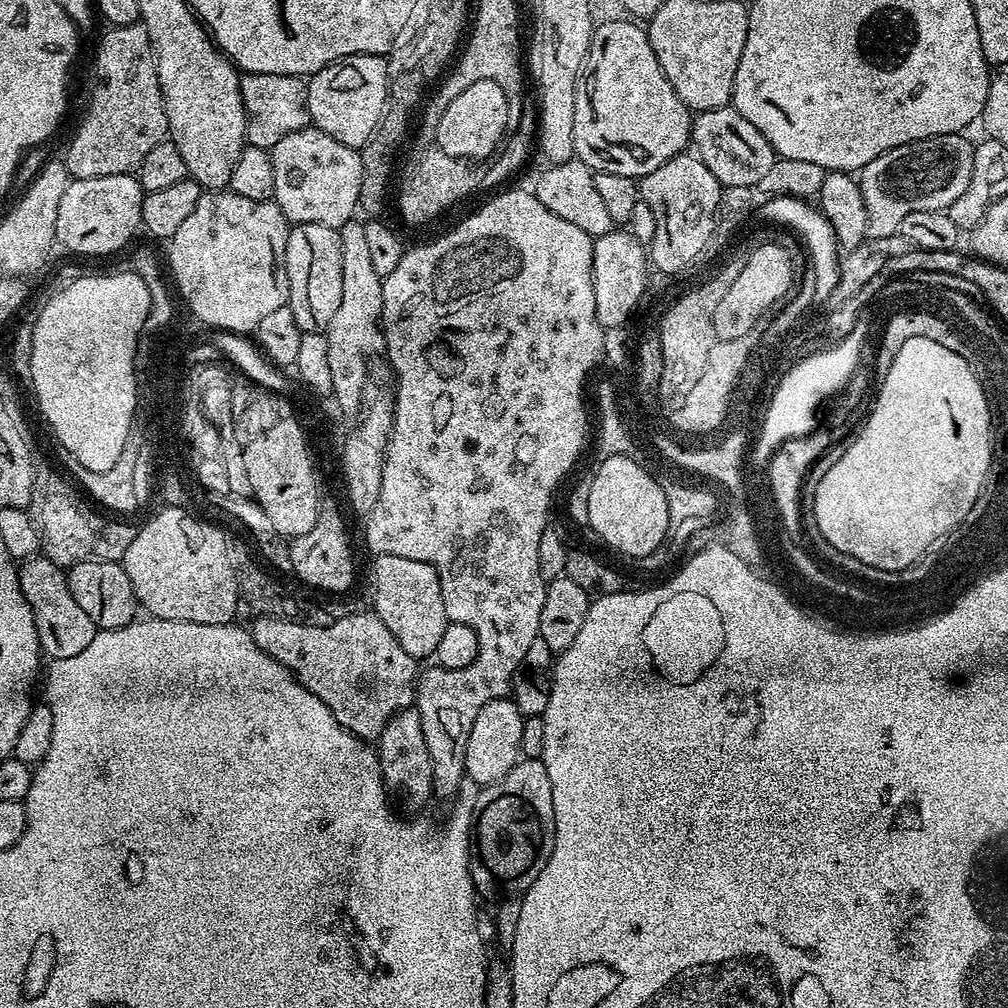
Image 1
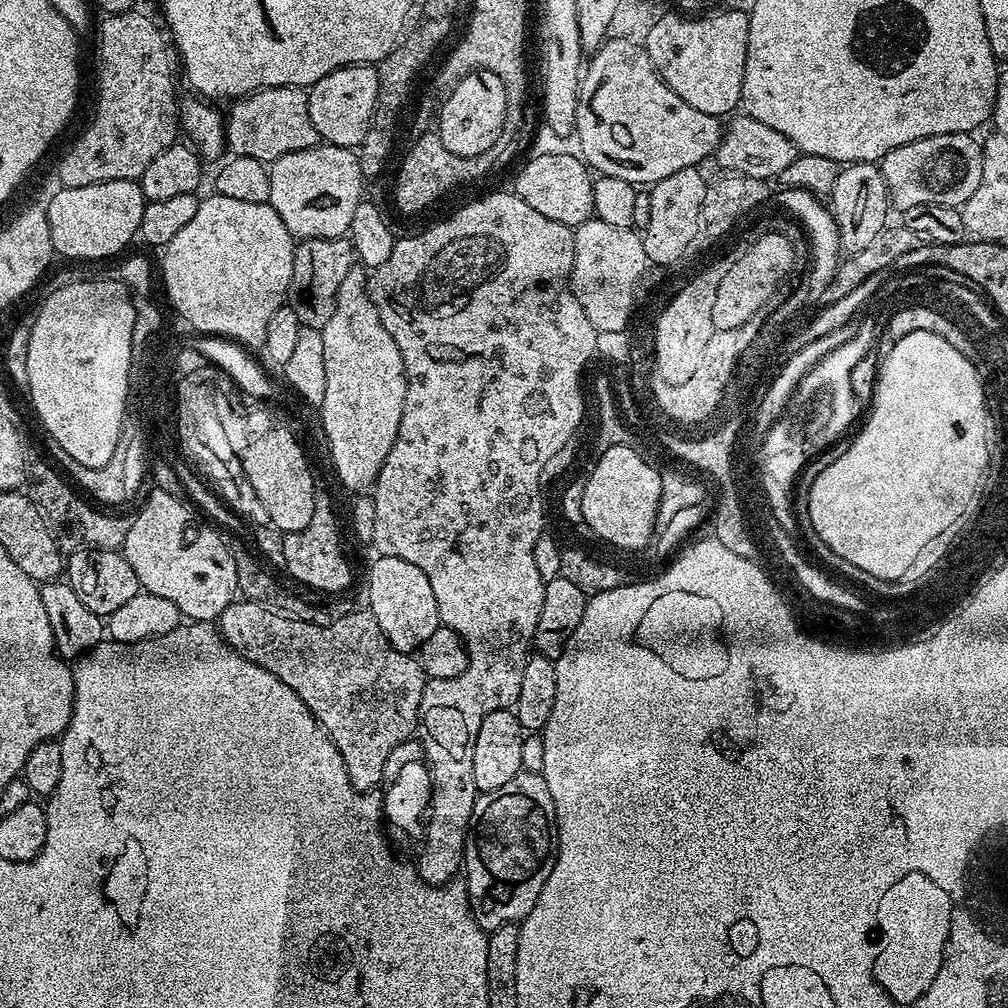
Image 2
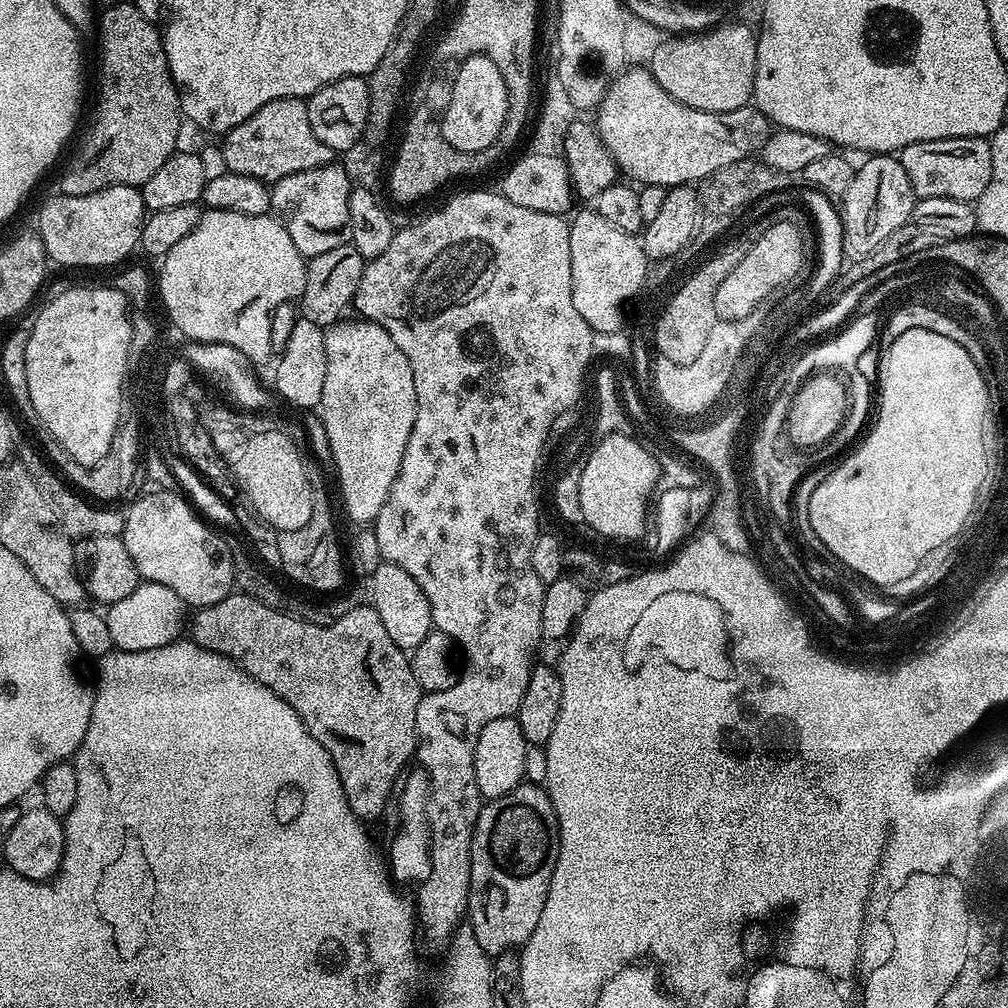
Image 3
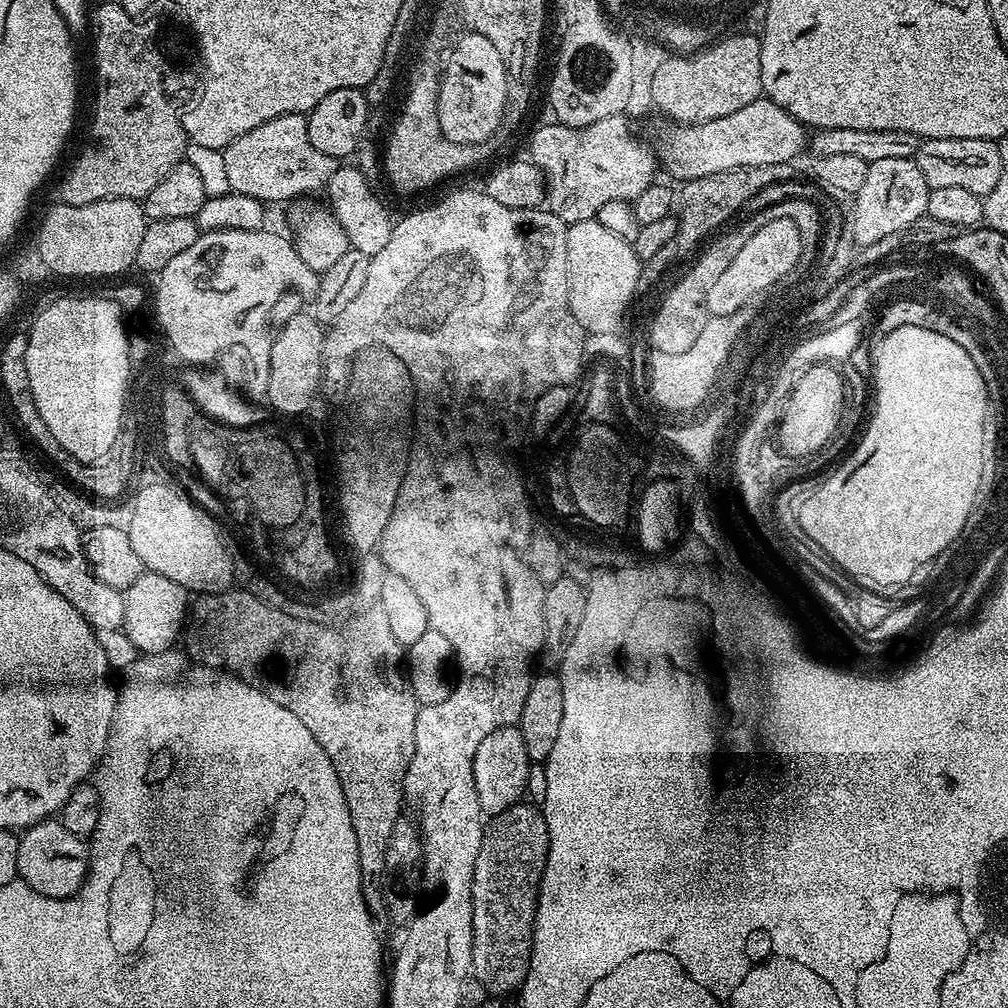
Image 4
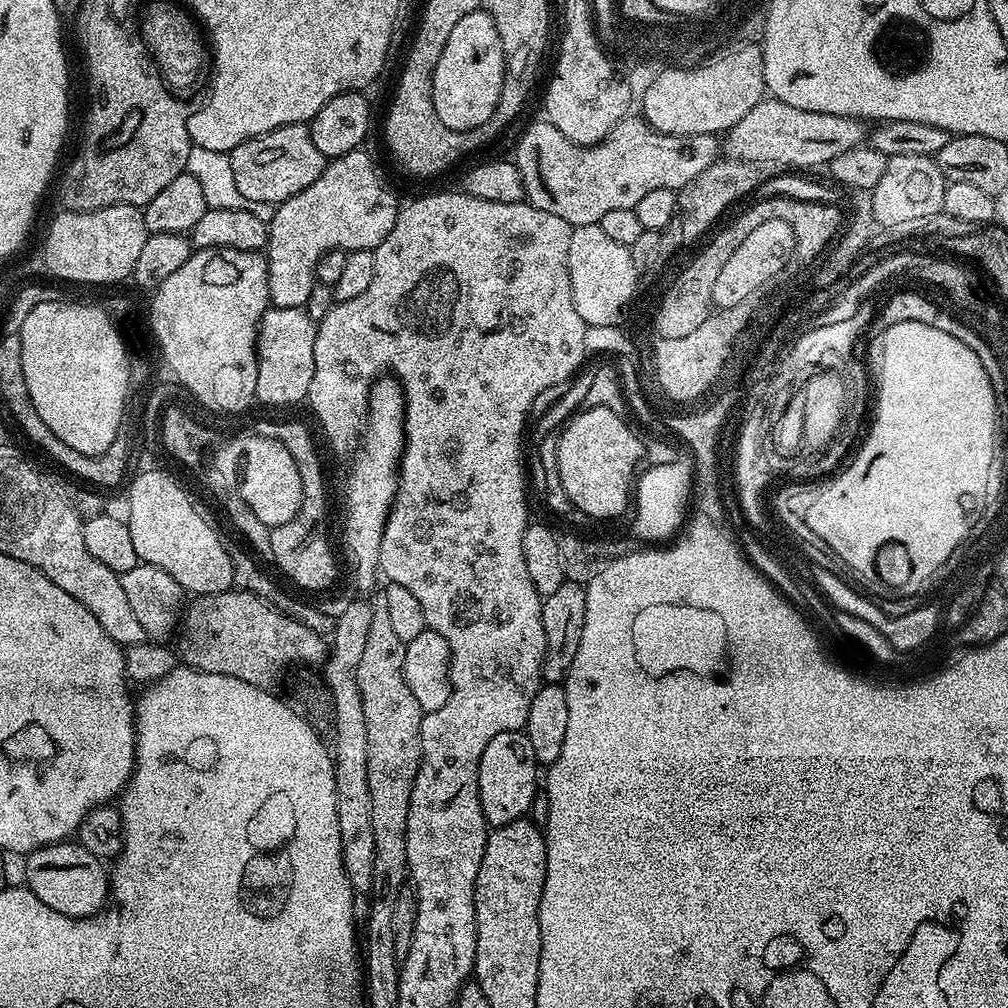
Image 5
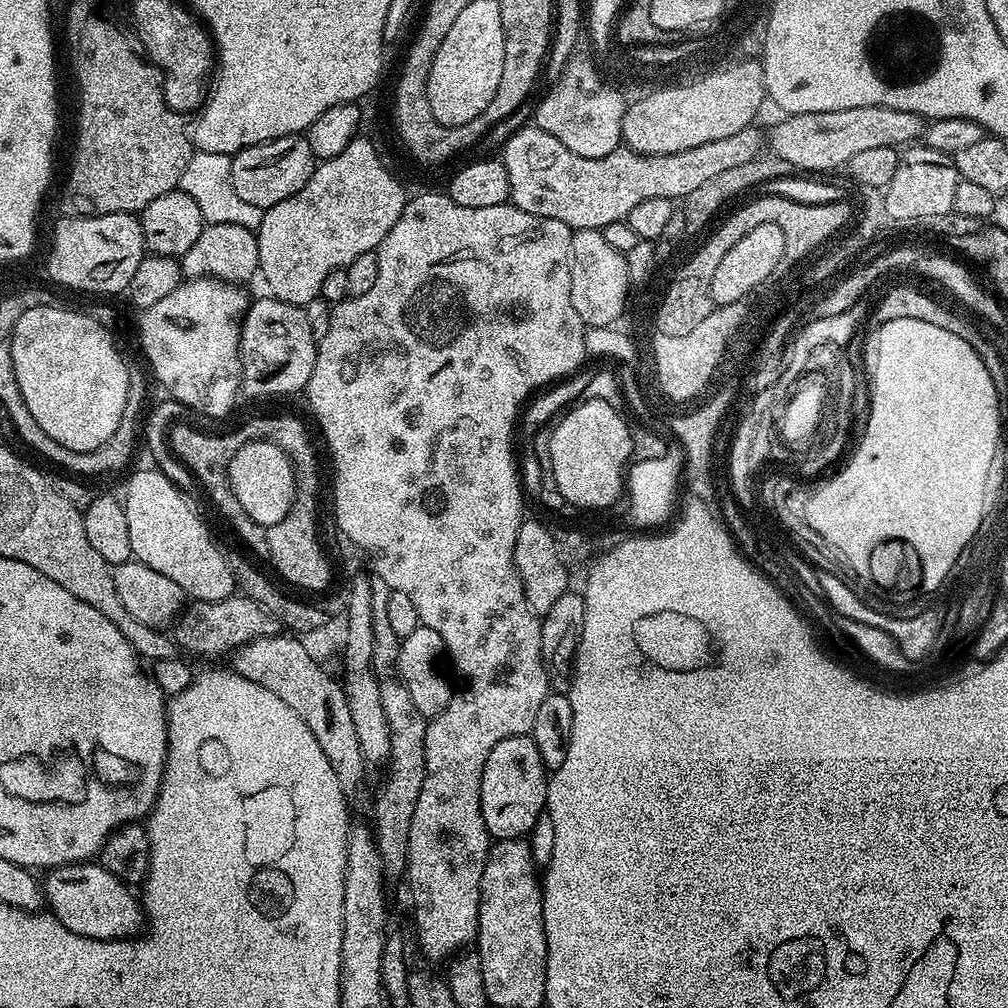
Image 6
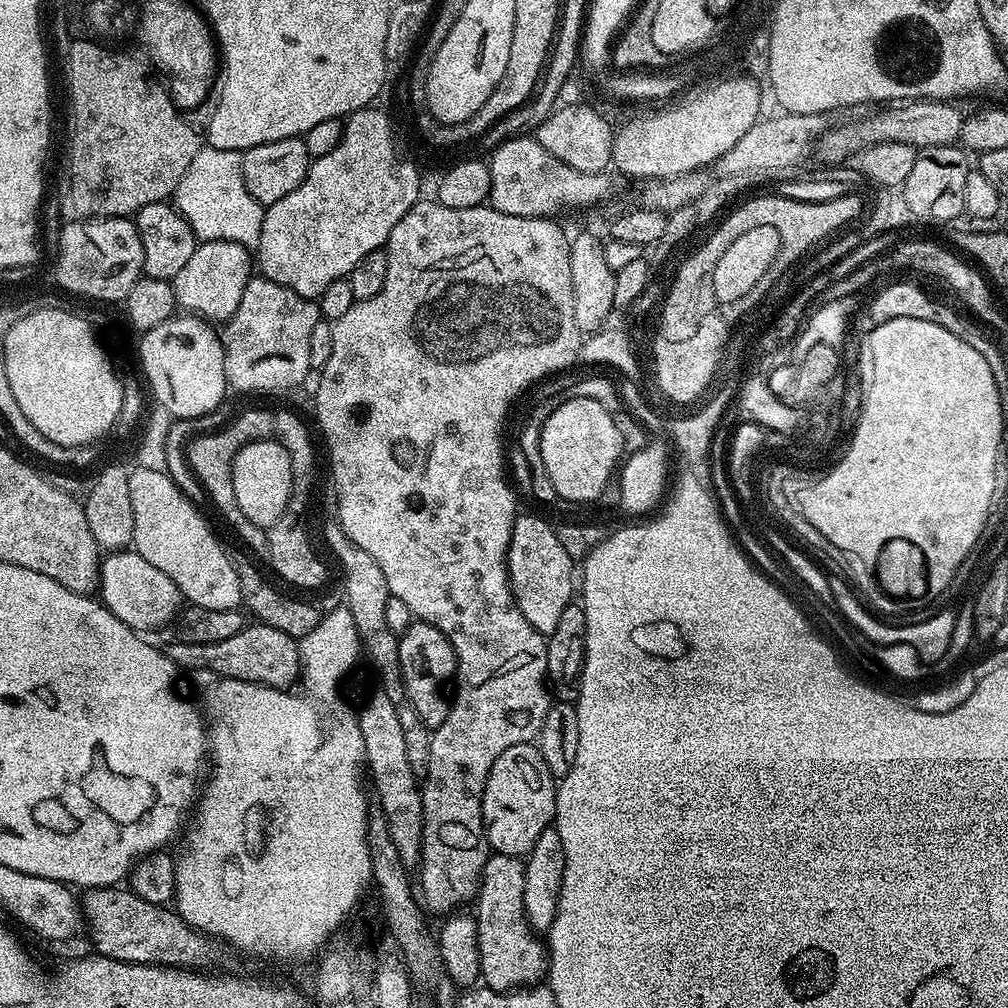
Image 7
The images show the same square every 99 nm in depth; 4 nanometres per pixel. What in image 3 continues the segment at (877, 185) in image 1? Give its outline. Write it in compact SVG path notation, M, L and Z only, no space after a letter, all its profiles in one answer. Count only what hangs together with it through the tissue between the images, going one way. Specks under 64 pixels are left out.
M983 136L914 142L900 149L898 159L910 186L920 198L958 198L974 202L990 182L990 146Z

